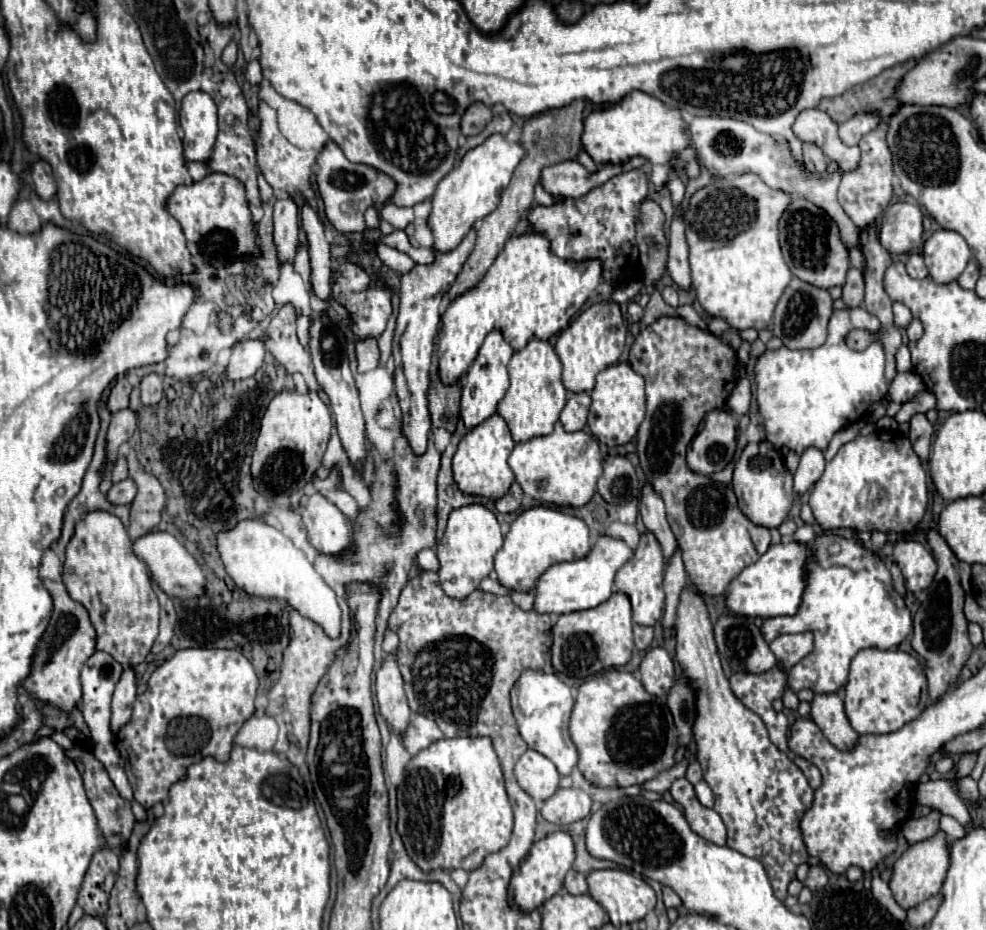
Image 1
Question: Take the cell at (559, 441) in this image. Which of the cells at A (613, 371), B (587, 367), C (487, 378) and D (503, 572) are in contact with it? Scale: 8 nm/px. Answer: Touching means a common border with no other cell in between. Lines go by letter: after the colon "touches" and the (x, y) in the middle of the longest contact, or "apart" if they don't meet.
A: touches (594, 436)
B: apart
C: apart
D: touches (553, 505)

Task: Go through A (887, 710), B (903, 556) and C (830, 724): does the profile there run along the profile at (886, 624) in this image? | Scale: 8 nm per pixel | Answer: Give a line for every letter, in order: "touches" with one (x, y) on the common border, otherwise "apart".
A: touches (855, 655)
B: touches (881, 558)
C: touches (828, 693)

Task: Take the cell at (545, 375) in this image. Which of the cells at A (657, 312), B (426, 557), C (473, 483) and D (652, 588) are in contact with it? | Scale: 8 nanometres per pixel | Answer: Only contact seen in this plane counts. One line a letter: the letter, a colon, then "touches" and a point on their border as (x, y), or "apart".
A: apart
B: apart
C: touches (507, 426)
D: apart

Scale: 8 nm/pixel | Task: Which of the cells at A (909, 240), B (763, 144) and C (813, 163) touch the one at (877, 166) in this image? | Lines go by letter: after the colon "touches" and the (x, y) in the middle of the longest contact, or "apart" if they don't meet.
A: touches (882, 213)
B: touches (842, 207)
C: apart

